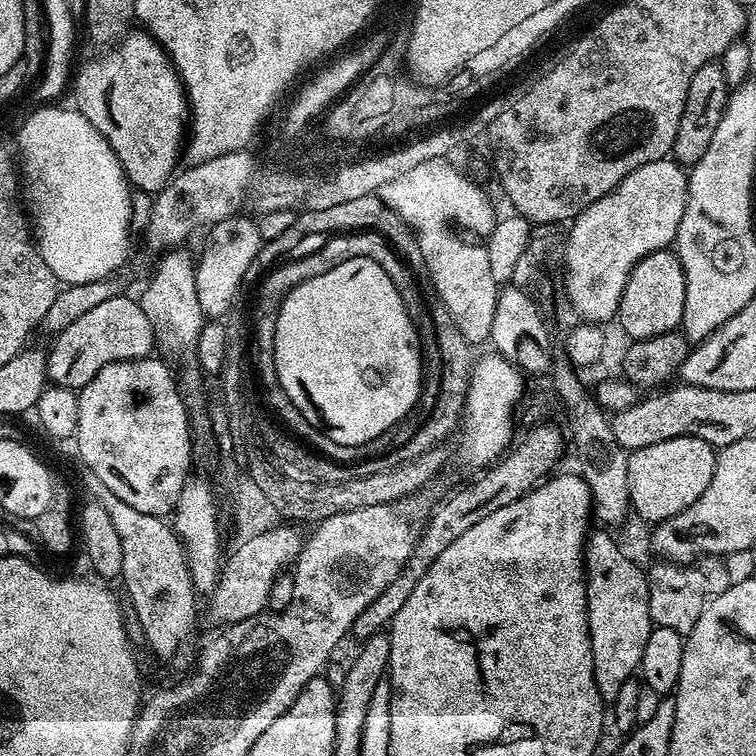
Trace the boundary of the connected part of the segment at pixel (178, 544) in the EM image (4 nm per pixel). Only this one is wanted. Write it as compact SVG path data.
M85 471L83 475L84 488L92 495L89 497L100 504L106 514L110 514L118 542L122 542L122 570L119 579L124 580L128 600L136 611L136 620L140 623L149 646L156 651L156 656L162 663L169 664L174 671L180 672L176 674L187 673L194 660L191 636L196 628L198 593L192 585L184 543L165 517L134 510L134 506L122 502L122 498L118 498L118 494L114 494L114 490L110 490L110 486L102 482L102 478L89 471Z

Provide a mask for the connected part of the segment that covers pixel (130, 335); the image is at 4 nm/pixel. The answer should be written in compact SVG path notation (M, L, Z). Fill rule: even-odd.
M127 294L114 298L106 298L98 306L86 310L82 318L70 322L66 330L55 333L52 349L47 349L48 384L58 388L79 390L85 388L102 370L102 366L110 366L123 360L143 360L151 357L152 344L157 343L156 331L152 328L150 318L146 318L146 310L142 310L139 299L132 300Z

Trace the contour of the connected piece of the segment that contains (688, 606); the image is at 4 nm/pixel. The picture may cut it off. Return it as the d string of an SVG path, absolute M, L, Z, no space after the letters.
M704 556L695 562L656 562L651 569L647 569L648 577L648 601L650 602L650 618L653 625L657 628L665 628L666 630L674 630L679 636L687 637L688 632L694 630L694 626L698 623L698 618L702 618L702 610L706 610L706 606L718 598L722 594L726 594L726 590L733 587L730 582L730 574L726 574L726 566L723 559L715 556Z

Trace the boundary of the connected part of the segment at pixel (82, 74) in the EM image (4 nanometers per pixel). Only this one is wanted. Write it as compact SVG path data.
M143 30L129 31L127 36L120 39L120 43L111 45L107 50L101 51L99 55L100 57L97 60L88 60L80 69L78 67L75 69L74 84L76 80L76 87L74 87L74 93L78 98L79 111L93 123L94 129L98 130L99 134L102 134L106 142L112 147L118 162L121 163L124 176L133 189L151 194L161 192L177 171L178 165L176 163L182 160L182 149L186 144L186 125L190 120L190 105L188 103L188 94L184 90L184 83L180 81L180 76L172 65L172 59L168 57L168 53L165 52L162 45L151 34Z

